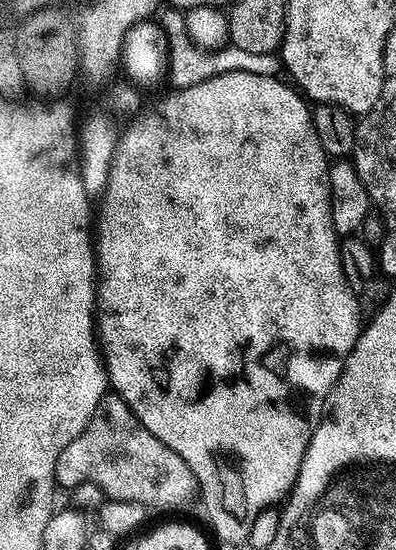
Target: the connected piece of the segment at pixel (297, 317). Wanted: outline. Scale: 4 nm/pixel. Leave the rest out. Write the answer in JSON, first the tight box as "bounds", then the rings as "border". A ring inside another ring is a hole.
{"bounds":[91,16,363,534],"border":[[[161,16],[158,17],[158,20],[143,22],[143,26],[139,26],[139,30],[135,30],[135,34],[129,43],[127,71],[129,71],[130,78],[137,83],[137,88],[135,87],[135,115],[130,119],[129,128],[125,131],[125,140],[121,143],[119,158],[115,162],[115,174],[111,174],[111,182],[106,186],[105,191],[100,193],[98,200],[101,201],[98,204],[96,201],[95,207],[91,212],[91,243],[93,246],[91,359],[99,369],[102,377],[109,376],[108,383],[112,387],[119,389],[123,394],[127,394],[127,398],[131,398],[135,410],[139,410],[139,414],[143,414],[143,418],[147,418],[151,430],[155,430],[155,434],[159,434],[159,438],[171,442],[171,446],[175,450],[179,450],[179,454],[183,454],[183,458],[191,466],[191,470],[195,470],[195,474],[199,474],[208,499],[211,501],[211,508],[213,504],[218,518],[221,519],[222,526],[230,528],[233,532],[249,534],[252,533],[255,522],[259,522],[259,518],[280,513],[295,494],[297,483],[299,482],[299,474],[303,470],[303,462],[311,450],[311,440],[315,438],[315,434],[323,422],[325,411],[327,410],[327,402],[331,398],[331,394],[335,390],[335,386],[339,382],[339,378],[343,374],[343,370],[347,366],[347,362],[351,358],[351,354],[355,350],[357,341],[363,332],[363,325],[357,309],[358,289],[353,287],[351,278],[343,266],[343,258],[341,257],[341,238],[343,233],[341,233],[339,226],[335,222],[335,192],[331,182],[331,170],[329,169],[331,153],[325,147],[323,138],[319,134],[319,128],[315,126],[312,107],[308,103],[305,105],[287,85],[283,84],[285,82],[282,79],[259,74],[258,72],[251,72],[240,66],[234,67],[232,70],[218,71],[216,74],[213,74],[217,76],[211,77],[210,80],[192,80],[188,76],[189,52],[191,48],[190,37],[186,33],[184,36],[171,21],[172,19],[169,16]]]}

